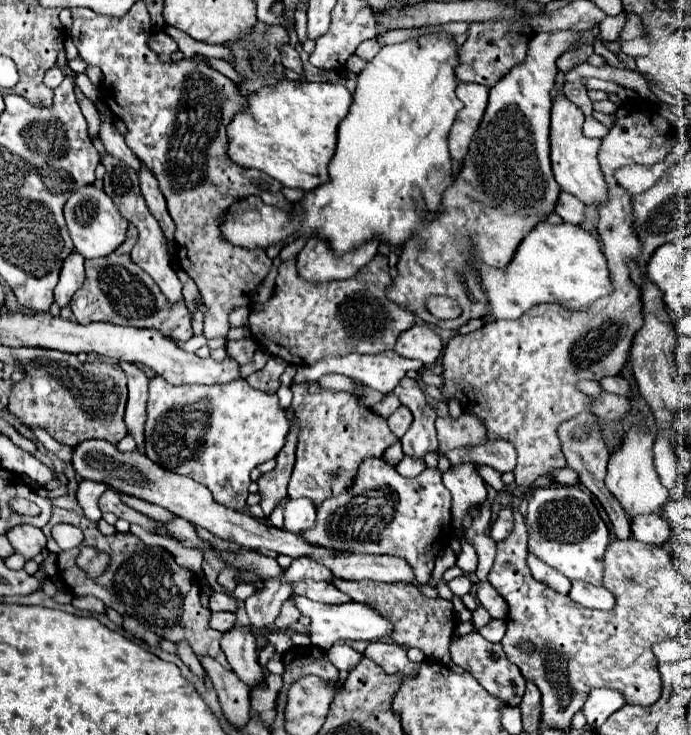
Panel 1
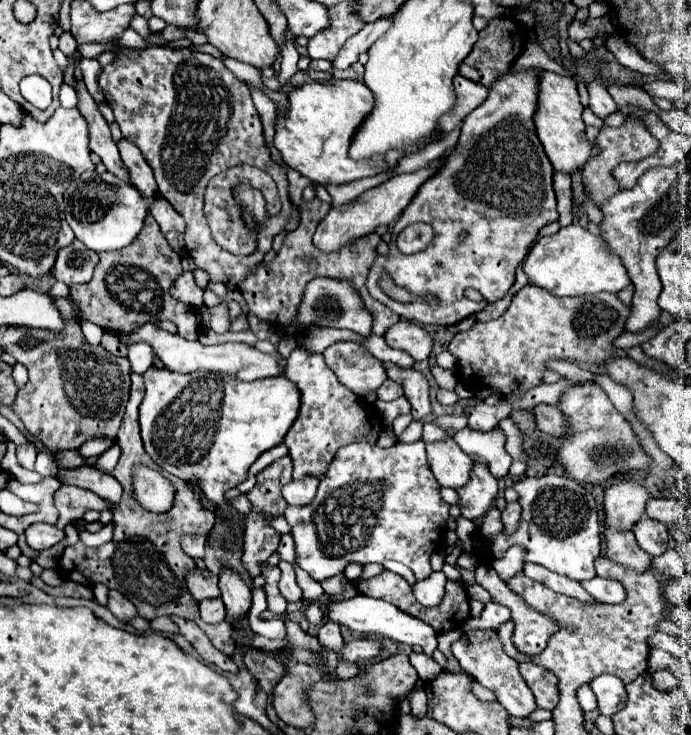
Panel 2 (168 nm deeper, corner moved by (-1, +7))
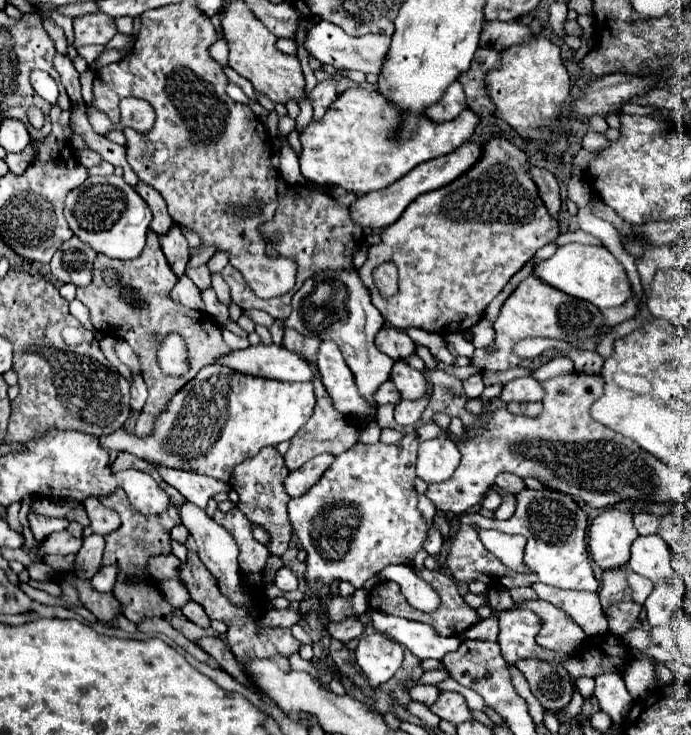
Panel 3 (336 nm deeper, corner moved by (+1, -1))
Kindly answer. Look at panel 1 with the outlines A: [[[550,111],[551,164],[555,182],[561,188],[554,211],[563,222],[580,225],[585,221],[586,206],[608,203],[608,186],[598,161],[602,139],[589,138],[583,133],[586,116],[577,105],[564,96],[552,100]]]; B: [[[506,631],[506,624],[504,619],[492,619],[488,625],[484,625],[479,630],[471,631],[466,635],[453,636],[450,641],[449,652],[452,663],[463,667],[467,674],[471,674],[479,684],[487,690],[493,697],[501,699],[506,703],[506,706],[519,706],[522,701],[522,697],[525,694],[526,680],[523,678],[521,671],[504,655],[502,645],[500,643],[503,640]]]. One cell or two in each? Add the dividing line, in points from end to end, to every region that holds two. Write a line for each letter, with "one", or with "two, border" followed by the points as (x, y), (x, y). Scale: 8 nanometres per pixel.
A: two, border (562, 192), (572, 194), (585, 206)
B: two, border (478, 630), (484, 638), (490, 639), (493, 642), (499, 642)

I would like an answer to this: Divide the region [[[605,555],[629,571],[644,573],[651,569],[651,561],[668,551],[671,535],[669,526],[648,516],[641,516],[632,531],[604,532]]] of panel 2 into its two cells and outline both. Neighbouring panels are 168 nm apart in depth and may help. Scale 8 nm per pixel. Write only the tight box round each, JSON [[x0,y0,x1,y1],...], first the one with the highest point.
[[632,515,672,559],[604,529,652,573]]

